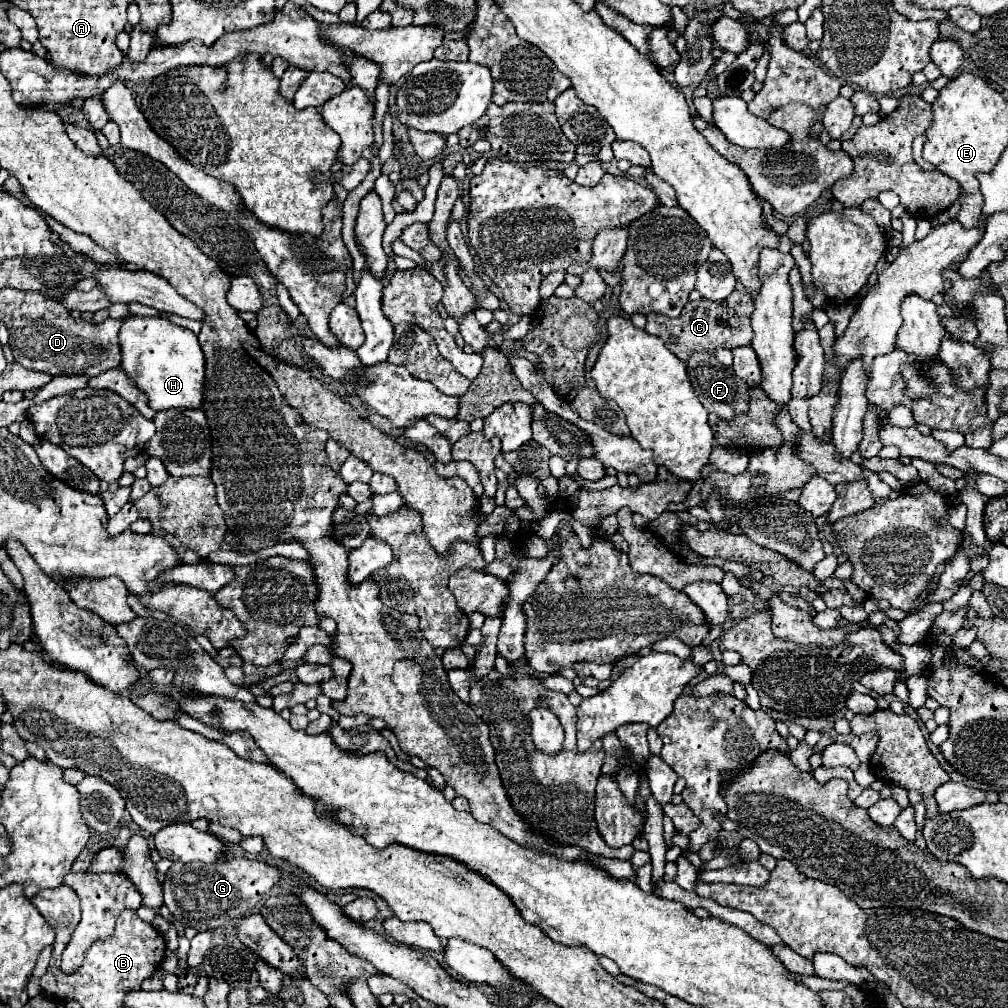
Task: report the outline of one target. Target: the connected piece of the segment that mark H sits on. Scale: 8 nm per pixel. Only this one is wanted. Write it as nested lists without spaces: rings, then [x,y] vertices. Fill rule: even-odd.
[[[131,316],[123,322],[121,332],[123,370],[133,382],[149,396],[153,410],[169,408],[201,408],[203,406],[203,380],[205,380],[205,356],[197,336],[165,318]]]

